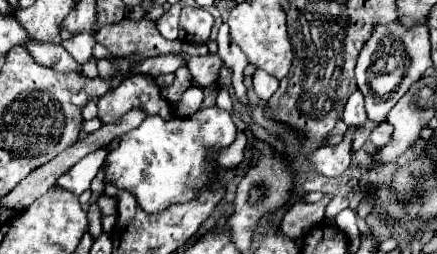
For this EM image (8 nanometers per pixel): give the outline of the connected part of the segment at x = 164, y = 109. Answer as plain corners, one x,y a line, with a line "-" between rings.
146,73
128,75
114,91
98,99
98,119
104,125
120,121
132,109
142,109
146,115
160,115
164,121
174,117
172,105
162,97
162,89

